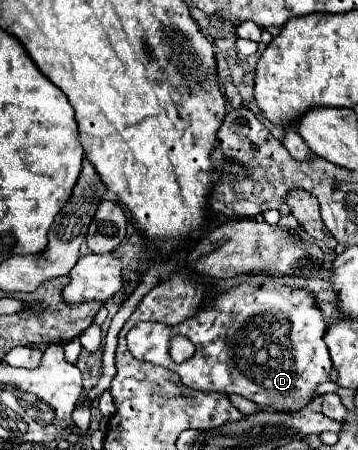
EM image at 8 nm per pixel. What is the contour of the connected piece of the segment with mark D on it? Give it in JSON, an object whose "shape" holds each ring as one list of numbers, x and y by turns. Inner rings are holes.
{"shape":[[243,283,225,293,219,293,211,305,205,305,201,313,184,321,181,325,174,327,167,327,161,323,135,325,127,333,127,347,137,359,175,371,181,377,181,381,185,381,185,385,193,389,221,391,229,395,237,393,269,409,295,413,307,407,315,399,315,391,321,383,329,381,331,357,323,341,325,329,327,329,327,323,319,307,315,305,315,299,309,295,309,291,299,287,277,285,277,283,265,283,261,287],[175,335,188,337,192,343,195,343,194,355,183,363,175,363,169,355,169,343]]}

